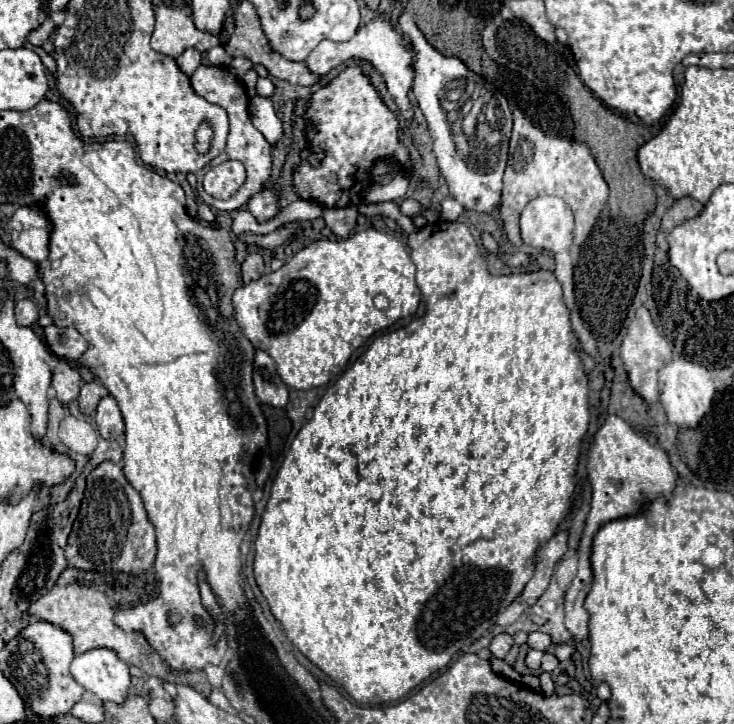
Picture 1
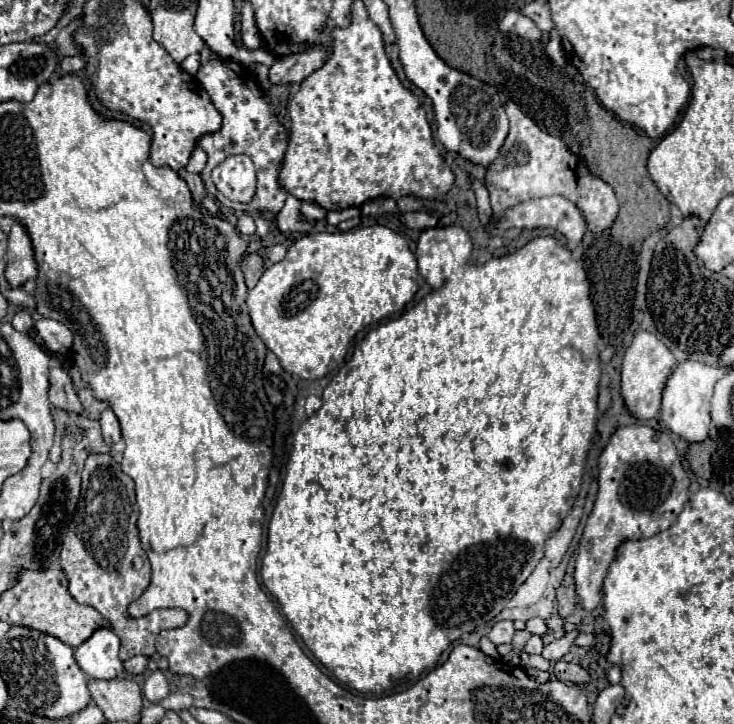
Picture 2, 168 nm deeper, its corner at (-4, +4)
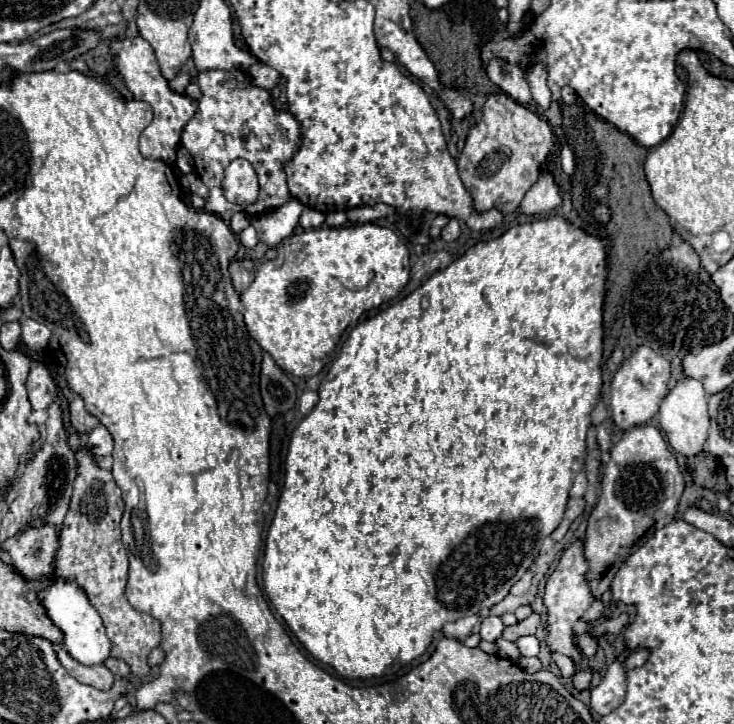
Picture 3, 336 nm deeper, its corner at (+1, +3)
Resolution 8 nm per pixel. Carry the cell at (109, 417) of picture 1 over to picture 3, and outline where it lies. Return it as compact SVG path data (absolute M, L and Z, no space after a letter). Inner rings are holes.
M97 425L91 433L89 433L89 441L87 441L87 447L93 455L111 455L113 451L113 437L111 433L107 431L105 425Z

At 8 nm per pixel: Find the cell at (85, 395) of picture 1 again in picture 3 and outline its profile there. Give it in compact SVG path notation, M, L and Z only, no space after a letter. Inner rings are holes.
M75 397L75 399L71 401L69 409L71 409L71 423L73 423L73 427L75 427L79 433L89 433L95 425L99 425L99 419L97 419L95 415L87 413L85 403L83 403L81 397Z

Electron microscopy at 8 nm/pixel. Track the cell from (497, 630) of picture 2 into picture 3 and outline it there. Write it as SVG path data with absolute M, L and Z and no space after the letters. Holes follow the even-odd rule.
M487 617L483 623L481 623L481 639L485 641L497 641L503 633L505 625L501 621L501 617Z

